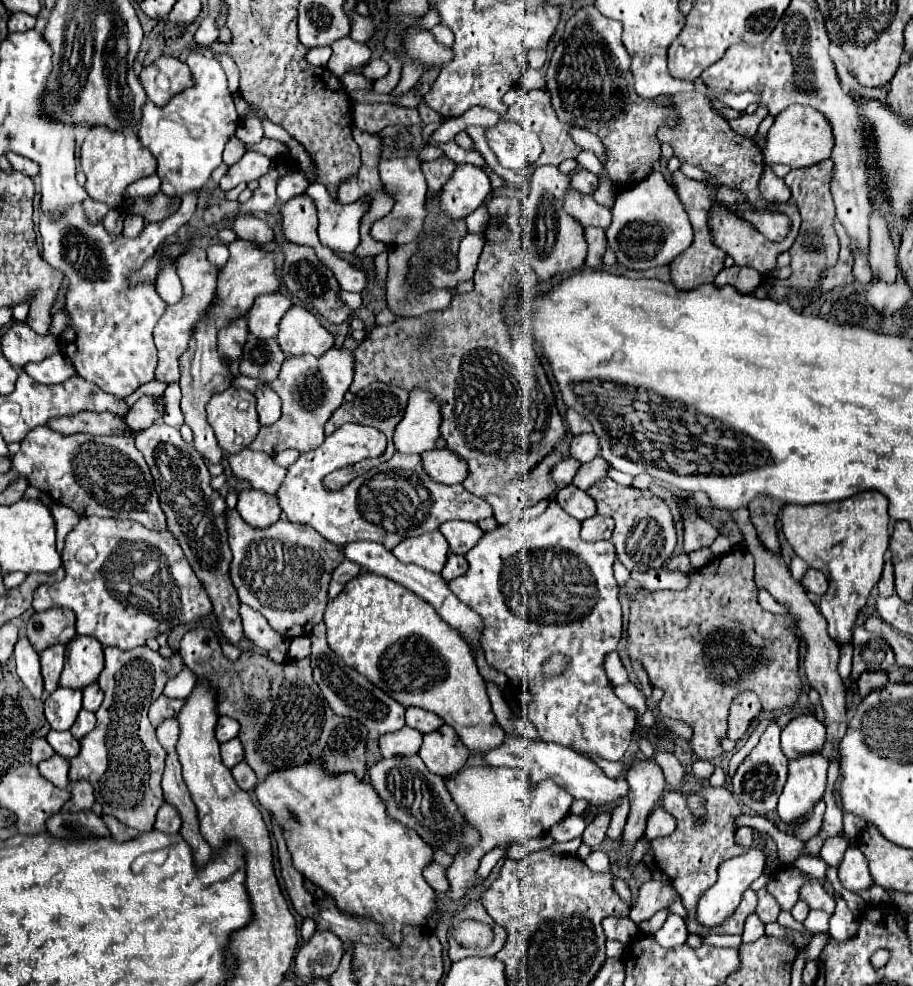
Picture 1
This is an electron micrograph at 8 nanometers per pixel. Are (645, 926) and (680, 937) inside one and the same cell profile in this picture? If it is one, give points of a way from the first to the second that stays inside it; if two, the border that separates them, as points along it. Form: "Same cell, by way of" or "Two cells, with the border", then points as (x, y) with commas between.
Two cells, with the border (653, 935), (664, 925), (664, 921), (666, 921), (670, 914)

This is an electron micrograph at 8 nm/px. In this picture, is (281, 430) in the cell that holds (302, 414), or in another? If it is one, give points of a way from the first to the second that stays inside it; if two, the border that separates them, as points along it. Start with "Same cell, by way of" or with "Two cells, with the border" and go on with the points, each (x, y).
Same cell, by way of (295, 431)

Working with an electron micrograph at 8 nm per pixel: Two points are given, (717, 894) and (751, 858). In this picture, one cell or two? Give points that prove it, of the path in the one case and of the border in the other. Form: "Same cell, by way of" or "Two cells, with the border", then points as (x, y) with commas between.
Same cell, by way of (729, 872)

